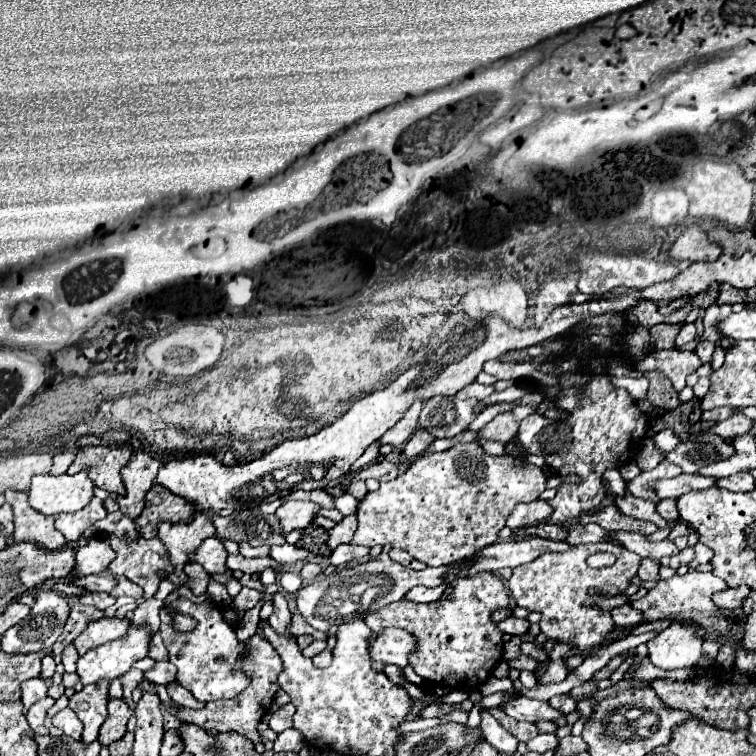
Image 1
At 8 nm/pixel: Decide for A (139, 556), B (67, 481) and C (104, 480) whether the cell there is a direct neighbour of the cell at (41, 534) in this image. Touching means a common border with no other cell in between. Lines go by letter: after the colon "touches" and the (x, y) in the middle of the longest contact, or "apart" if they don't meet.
A: apart
B: touches (37, 509)
C: apart

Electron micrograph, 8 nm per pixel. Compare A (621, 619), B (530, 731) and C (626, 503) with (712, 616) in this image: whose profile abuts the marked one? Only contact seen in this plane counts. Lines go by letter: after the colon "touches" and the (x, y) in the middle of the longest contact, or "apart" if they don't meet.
A: touches (639, 611)
B: apart
C: apart

